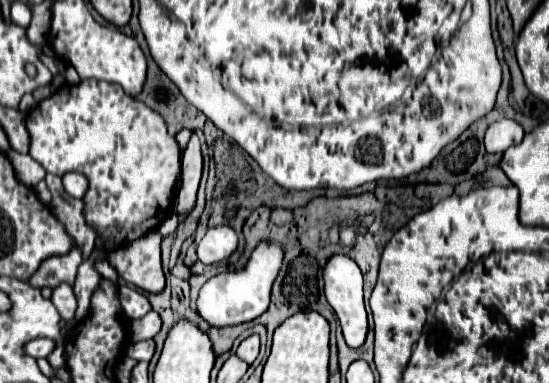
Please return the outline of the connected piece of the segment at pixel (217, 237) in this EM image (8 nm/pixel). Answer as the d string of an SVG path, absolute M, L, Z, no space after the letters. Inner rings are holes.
M231 226L209 228L197 246L197 256L203 264L217 264L227 260L237 250L239 238Z

